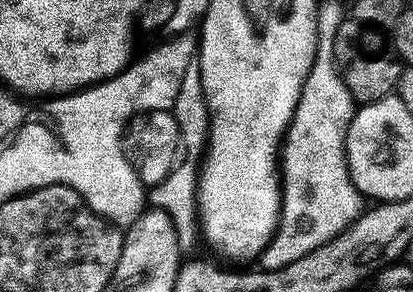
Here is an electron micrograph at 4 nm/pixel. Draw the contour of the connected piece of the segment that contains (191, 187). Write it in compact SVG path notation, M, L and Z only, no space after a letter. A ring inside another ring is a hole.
M197 57L188 60L188 69L184 72L184 84L180 84L180 92L178 99L173 104L172 113L176 124L179 125L181 149L184 151L185 157L177 163L176 167L161 183L149 191L148 202L151 207L165 211L176 228L179 243L186 244L186 242L193 240L194 234L196 238L196 231L200 226L196 197L200 169L199 159L203 157L208 137L208 115L206 103L202 97L202 77L200 76L200 64ZM186 154L190 158L186 158Z

